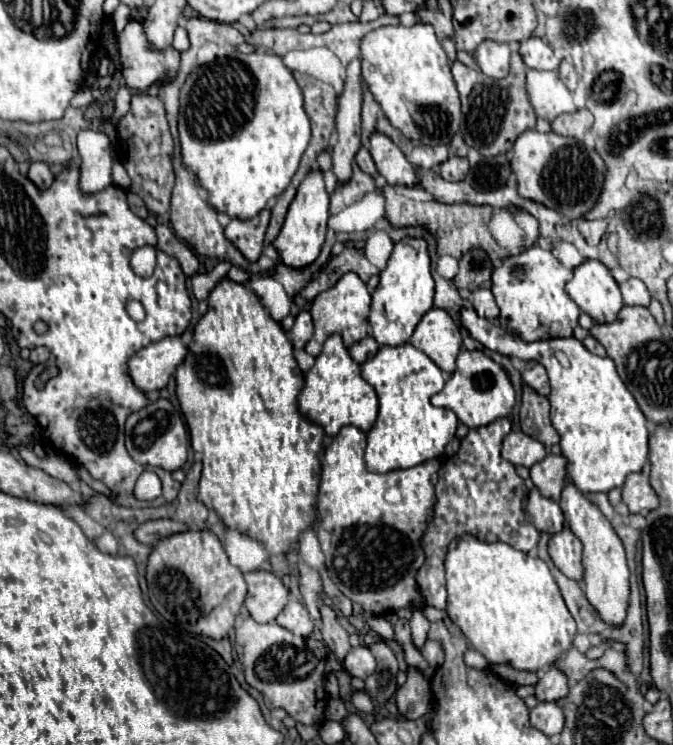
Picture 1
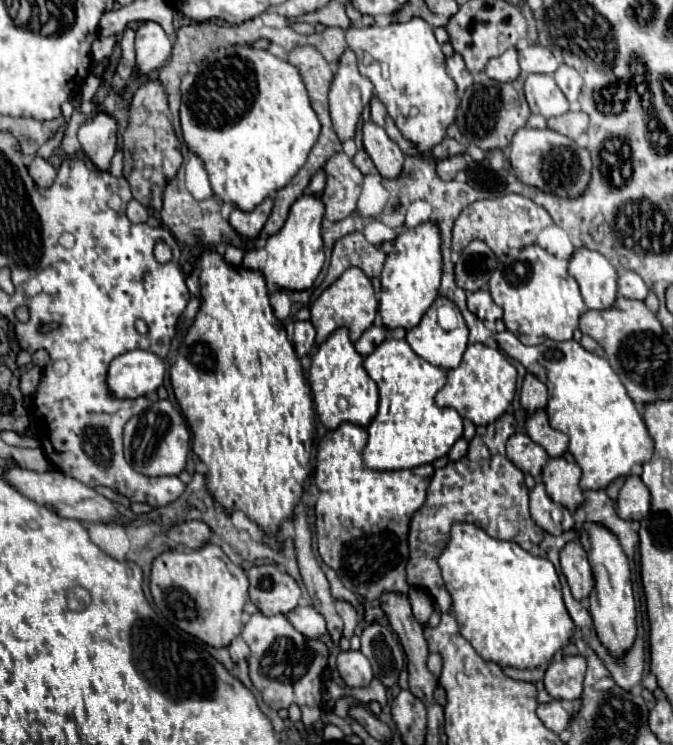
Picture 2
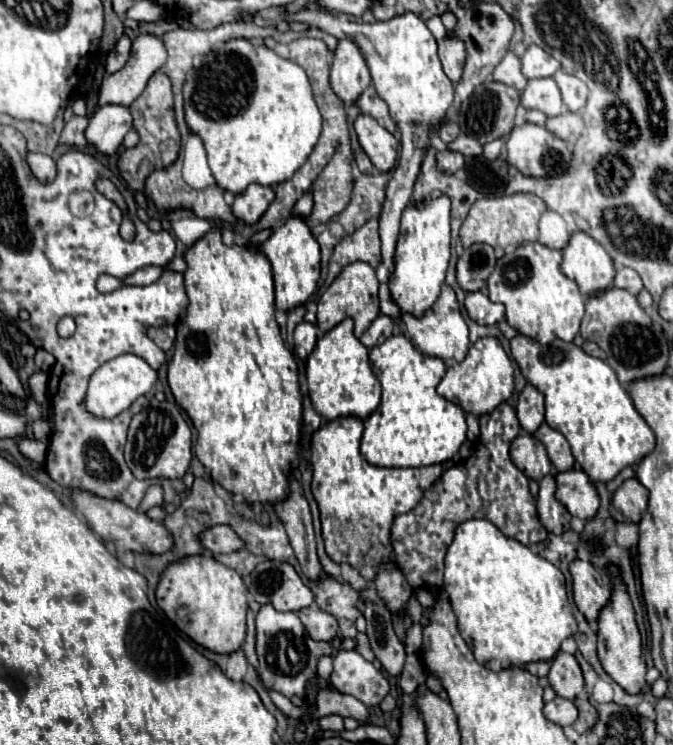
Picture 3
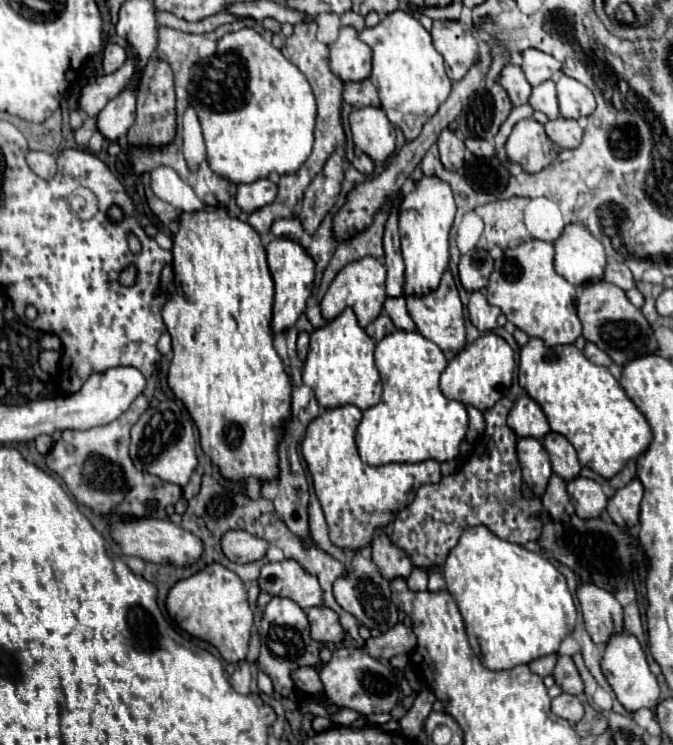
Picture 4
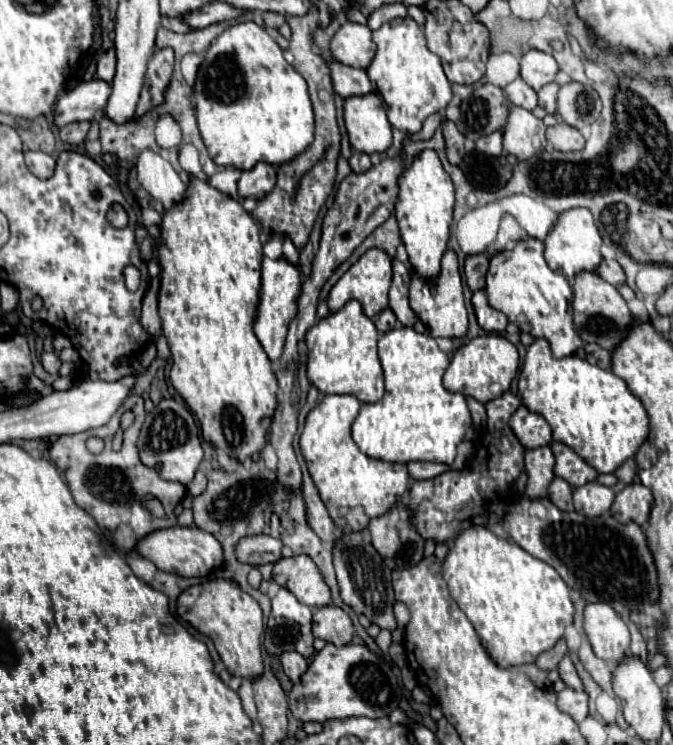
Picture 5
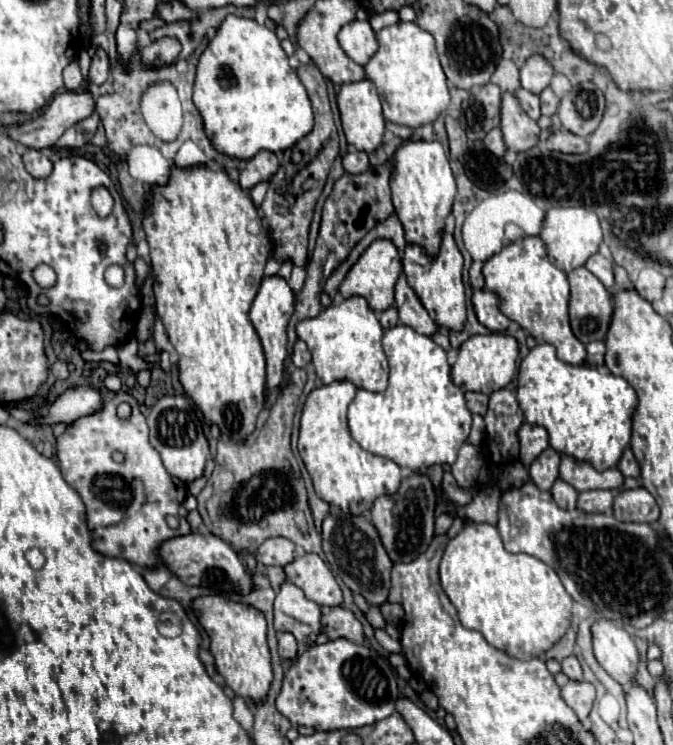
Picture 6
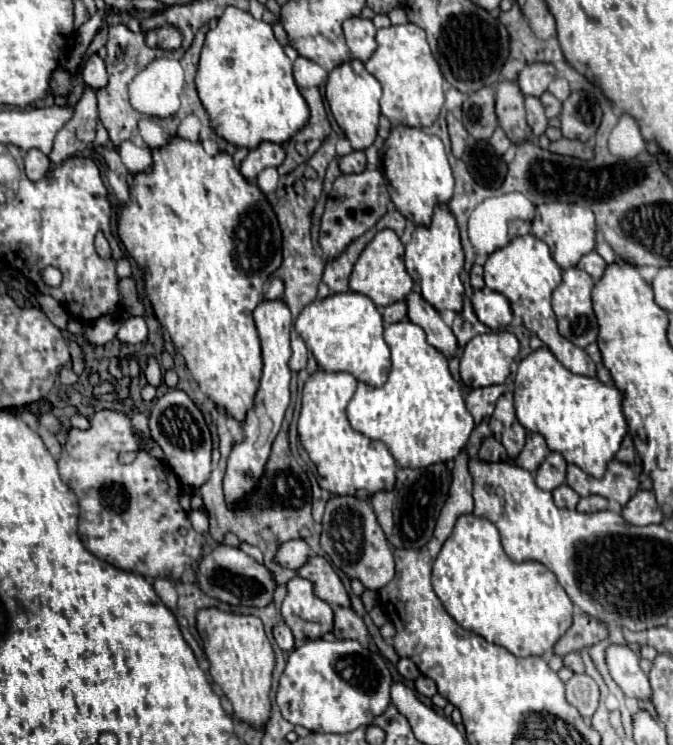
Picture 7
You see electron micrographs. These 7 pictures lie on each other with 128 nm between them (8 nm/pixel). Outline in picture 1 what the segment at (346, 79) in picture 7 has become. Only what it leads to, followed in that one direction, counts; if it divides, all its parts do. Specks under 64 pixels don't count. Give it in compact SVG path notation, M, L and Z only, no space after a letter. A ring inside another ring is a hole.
M382 132L370 136L370 152L376 162L378 172L388 180L390 186L414 186L416 172L414 166L406 160L400 148Z

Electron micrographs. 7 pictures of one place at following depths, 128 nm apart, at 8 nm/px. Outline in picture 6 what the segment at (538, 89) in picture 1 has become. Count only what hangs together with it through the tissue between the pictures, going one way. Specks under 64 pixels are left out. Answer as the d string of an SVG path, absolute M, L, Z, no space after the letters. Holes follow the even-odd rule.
M546 88L546 90L540 94L540 102L542 102L542 114L544 114L544 116L556 114L556 110L558 110L558 106L560 106L560 98L558 98L550 88Z

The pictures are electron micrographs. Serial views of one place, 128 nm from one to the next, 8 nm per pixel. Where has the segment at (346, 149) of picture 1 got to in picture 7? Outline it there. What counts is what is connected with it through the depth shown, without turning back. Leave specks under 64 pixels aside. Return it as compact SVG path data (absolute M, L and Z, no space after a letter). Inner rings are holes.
M354 16L348 18L344 22L344 36L346 36L346 44L350 48L350 54L362 62L366 62L374 50L376 50L376 26L372 24L372 20Z

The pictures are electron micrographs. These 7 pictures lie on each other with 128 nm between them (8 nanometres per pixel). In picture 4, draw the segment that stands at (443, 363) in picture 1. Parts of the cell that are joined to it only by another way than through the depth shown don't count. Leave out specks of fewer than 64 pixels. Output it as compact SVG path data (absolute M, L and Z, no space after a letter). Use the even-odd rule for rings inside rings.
M450 270L444 272L444 276L440 280L440 286L436 290L426 294L424 298L410 294L410 296L406 296L406 302L408 302L408 314L412 316L418 332L424 338L432 340L442 350L452 350L454 354L458 354L464 348L464 342L466 342L464 306L462 306L462 300L460 300L460 294L458 294L458 288L456 288L456 282L454 282Z

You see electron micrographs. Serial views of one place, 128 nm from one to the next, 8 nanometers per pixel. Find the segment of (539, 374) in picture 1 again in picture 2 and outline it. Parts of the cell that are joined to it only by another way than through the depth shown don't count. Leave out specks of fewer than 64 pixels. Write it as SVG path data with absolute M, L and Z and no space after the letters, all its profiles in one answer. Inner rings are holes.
M526 374L522 390L520 390L520 406L526 410L528 416L532 416L536 410L544 410L546 408L546 386L532 374Z

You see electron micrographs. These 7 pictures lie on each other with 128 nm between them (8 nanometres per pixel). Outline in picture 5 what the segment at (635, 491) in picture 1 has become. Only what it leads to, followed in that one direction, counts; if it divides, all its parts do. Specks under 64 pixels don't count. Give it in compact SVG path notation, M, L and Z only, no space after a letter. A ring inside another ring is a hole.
M628 484L624 490L620 490L616 494L616 500L614 500L610 512L622 524L636 522L636 524L644 526L648 522L652 506L654 506L654 496L646 486Z

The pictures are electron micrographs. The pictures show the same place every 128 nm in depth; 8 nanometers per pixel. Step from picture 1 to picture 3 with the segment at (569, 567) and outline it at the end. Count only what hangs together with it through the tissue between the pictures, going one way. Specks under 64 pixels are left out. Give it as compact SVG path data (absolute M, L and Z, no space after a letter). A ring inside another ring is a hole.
M574 560L570 564L570 574L578 610L590 624L596 624L596 620L600 618L600 608L604 608L604 604L608 604L608 600L612 598L610 586L602 580L602 574L584 560Z

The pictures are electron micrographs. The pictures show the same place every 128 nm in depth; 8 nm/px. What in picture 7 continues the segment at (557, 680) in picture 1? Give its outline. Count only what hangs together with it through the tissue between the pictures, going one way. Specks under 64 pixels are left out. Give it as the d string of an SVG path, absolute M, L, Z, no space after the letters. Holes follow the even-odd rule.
M572 652L572 654L564 656L564 666L570 668L570 670L574 670L576 674L584 672L584 662L582 662L582 658L580 658L578 652Z

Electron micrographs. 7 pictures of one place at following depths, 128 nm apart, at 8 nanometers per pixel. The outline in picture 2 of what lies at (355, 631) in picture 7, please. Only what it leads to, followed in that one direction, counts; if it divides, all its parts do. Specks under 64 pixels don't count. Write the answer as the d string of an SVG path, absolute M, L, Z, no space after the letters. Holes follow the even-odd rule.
M298 606L286 614L292 626L306 638L322 638L326 634L326 620L312 606Z

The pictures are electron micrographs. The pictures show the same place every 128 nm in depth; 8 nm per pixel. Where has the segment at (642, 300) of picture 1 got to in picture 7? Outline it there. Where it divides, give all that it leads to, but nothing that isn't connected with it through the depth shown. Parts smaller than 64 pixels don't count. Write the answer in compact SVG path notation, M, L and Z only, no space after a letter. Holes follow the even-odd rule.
M588 252L586 256L582 256L582 258L578 260L576 268L580 268L580 270L588 272L594 280L598 280L598 278L602 276L604 268L606 268L606 262L604 262L596 252Z

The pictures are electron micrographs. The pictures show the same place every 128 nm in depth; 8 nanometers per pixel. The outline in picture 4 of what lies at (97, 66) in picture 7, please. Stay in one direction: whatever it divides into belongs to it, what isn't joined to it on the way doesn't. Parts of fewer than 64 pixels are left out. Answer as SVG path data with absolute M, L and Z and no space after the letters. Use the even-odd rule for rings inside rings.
M108 44L108 46L104 48L104 60L102 60L102 70L104 70L104 74L116 72L116 70L124 64L126 58L128 58L128 54L126 54L126 50L124 50L122 46L118 46L118 44Z

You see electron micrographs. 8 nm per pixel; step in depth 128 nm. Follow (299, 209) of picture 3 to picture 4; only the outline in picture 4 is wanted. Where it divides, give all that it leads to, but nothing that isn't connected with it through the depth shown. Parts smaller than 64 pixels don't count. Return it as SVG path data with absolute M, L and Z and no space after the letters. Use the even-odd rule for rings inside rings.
M284 218L284 220L278 220L276 224L272 224L272 234L274 236L288 236L288 240L300 240L304 230L298 222L298 218Z

